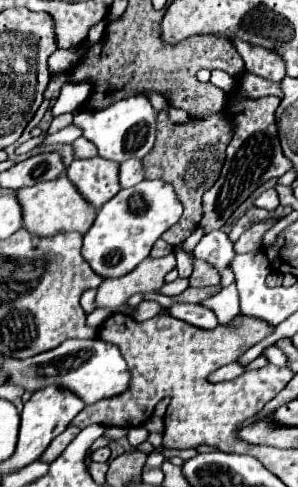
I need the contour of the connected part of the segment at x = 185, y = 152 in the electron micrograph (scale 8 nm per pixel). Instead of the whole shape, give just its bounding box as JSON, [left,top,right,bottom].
[143,112,233,246]

